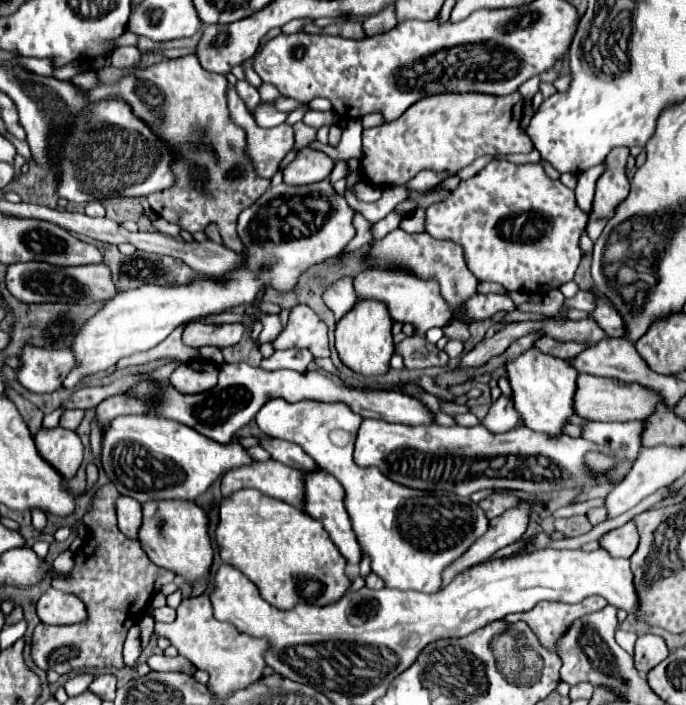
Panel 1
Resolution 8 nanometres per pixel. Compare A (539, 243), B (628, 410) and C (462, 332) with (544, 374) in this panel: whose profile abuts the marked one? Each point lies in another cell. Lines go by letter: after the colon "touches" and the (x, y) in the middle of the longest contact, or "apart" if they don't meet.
A: apart
B: touches (574, 393)
C: apart

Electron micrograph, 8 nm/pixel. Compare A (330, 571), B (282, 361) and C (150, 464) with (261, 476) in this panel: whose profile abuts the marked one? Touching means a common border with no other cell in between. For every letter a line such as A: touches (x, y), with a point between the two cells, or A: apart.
A: touches (265, 495)
B: apart
C: touches (239, 467)

